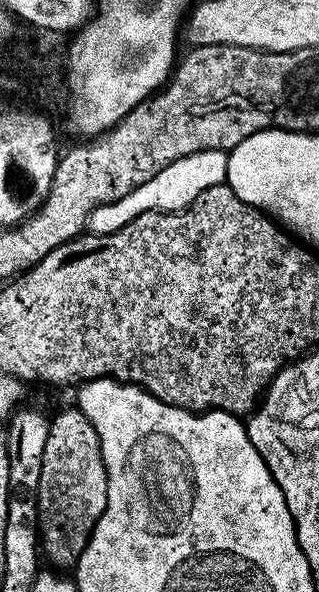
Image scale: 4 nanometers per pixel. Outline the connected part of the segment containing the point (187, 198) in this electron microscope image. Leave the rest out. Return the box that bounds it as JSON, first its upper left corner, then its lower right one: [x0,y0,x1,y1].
[88,149,226,235]

